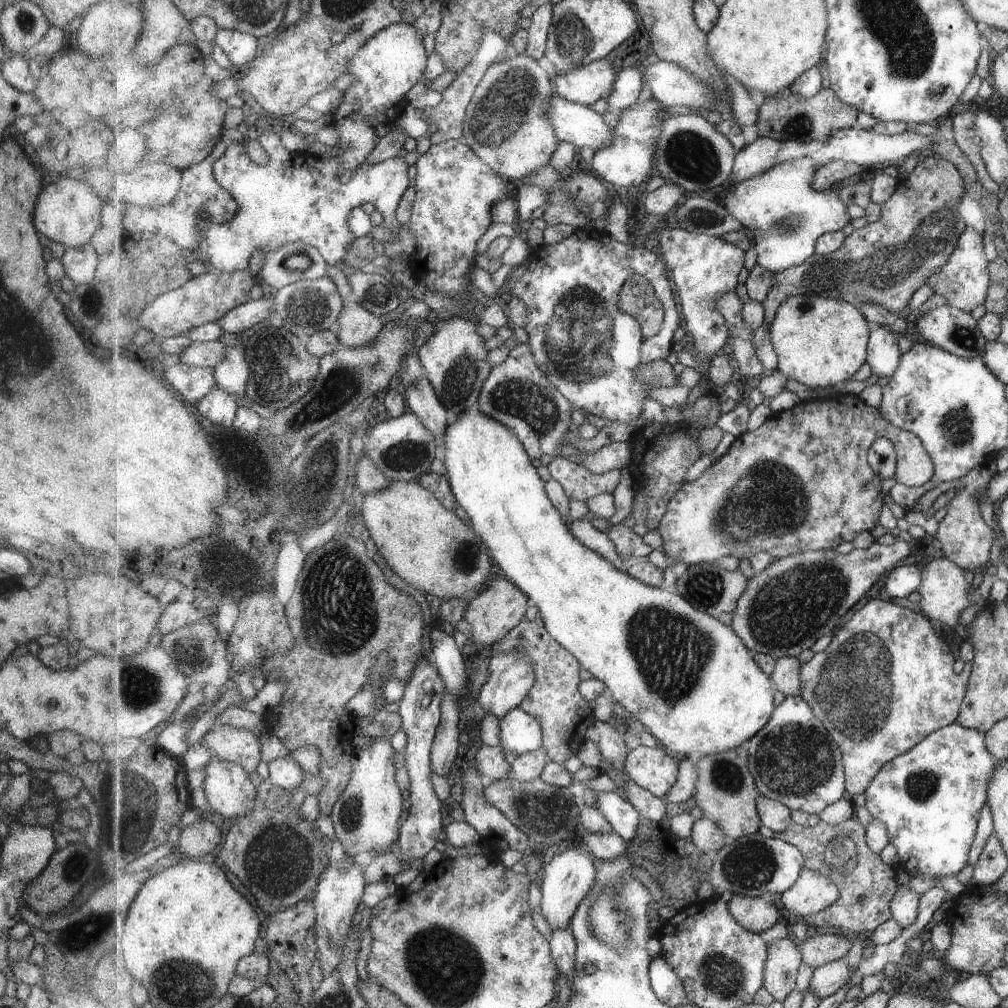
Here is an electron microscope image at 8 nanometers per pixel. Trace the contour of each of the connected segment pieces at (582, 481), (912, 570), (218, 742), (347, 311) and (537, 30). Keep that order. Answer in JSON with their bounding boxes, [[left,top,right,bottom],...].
[[547,457,621,502],[884,566,922,603],[203,725,262,772],[336,300,384,347],[526,5,554,59]]

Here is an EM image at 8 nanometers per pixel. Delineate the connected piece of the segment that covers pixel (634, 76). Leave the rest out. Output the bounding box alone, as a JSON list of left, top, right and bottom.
[607,64,645,113]

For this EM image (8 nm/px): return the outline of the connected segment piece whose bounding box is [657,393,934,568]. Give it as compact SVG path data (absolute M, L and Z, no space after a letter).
M837 394L829 398L816 398L814 400L803 401L795 408L783 412L775 412L772 417L754 431L745 431L737 436L737 440L731 448L707 467L694 481L684 484L668 504L668 511L662 520L657 532L663 540L662 548L666 556L671 558L674 564L685 564L686 568L703 563L717 562L729 555L741 556L741 560L749 560L749 556L757 556L759 552L771 552L775 558L781 556L790 557L791 555L801 554L807 551L832 551L843 543L850 543L857 538L861 532L870 532L879 524L881 508L885 504L883 500L883 490L881 490L881 476L869 466L869 450L875 444L875 440L880 436L892 439L895 452L897 454L897 471L895 479L897 484L907 485L908 487L918 487L927 484L934 475L934 464L932 456L929 456L924 442L920 436L906 431L887 420L880 409L865 402L860 395Z

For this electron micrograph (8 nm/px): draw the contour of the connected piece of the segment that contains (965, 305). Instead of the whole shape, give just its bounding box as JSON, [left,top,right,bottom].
[928,227,990,312]

